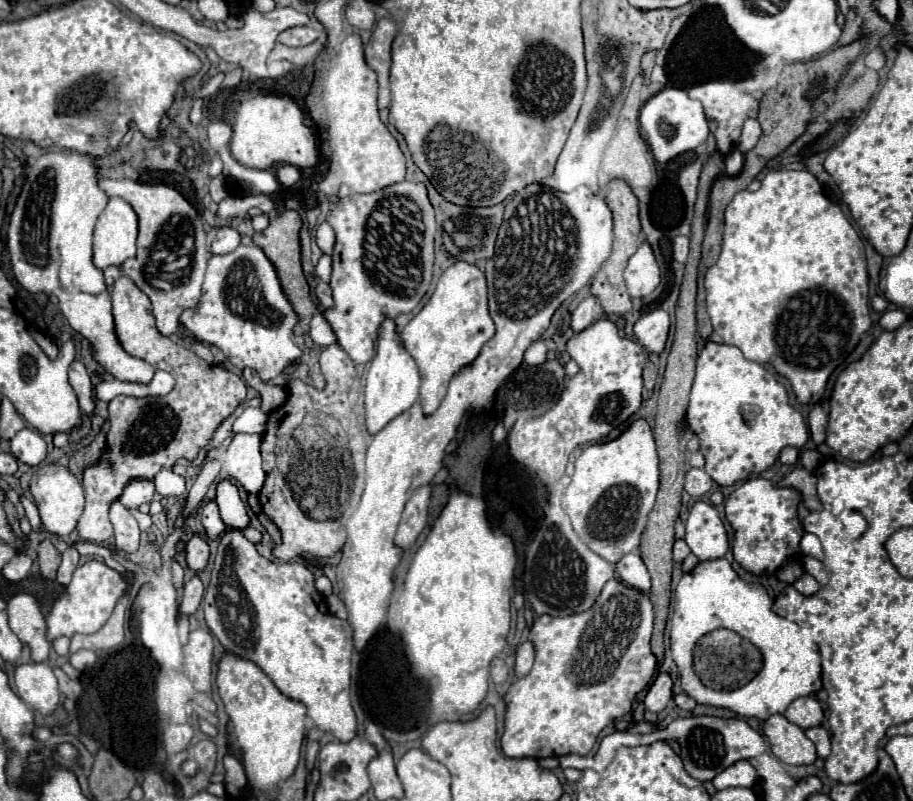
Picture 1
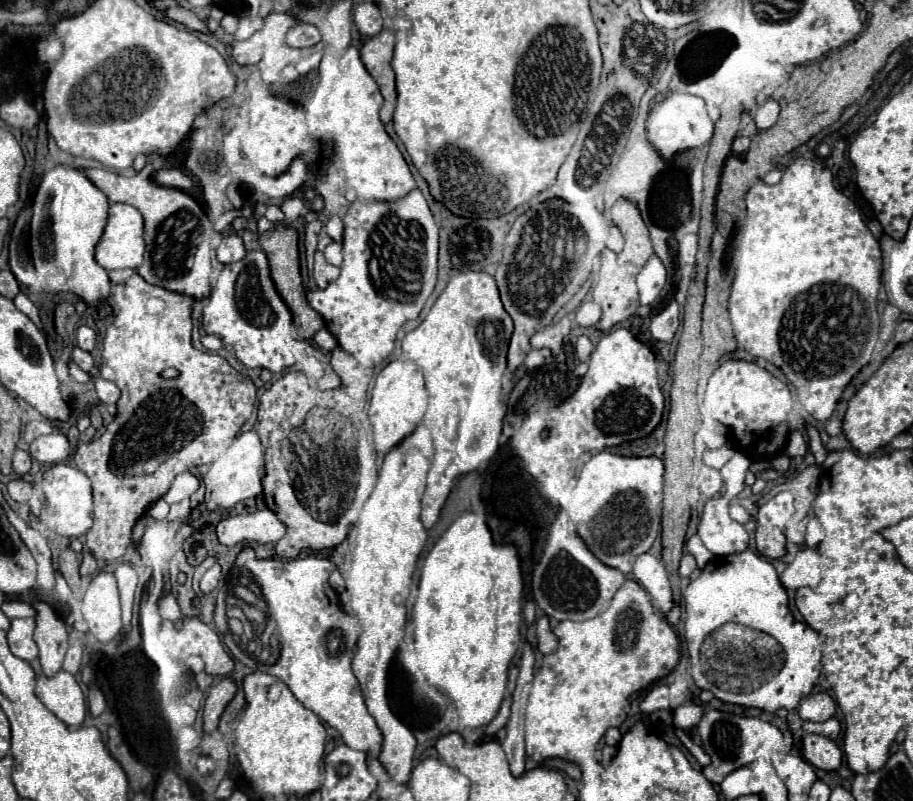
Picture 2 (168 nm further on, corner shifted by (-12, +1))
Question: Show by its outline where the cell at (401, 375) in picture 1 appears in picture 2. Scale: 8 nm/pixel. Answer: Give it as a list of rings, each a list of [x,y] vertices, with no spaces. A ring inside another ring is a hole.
[[[404,360],[388,362],[376,376],[368,410],[370,422],[374,426],[374,442],[378,452],[386,454],[404,436],[408,436],[416,428],[416,424],[424,418],[426,406],[428,406],[428,394],[424,390],[424,376],[420,374],[420,366]]]

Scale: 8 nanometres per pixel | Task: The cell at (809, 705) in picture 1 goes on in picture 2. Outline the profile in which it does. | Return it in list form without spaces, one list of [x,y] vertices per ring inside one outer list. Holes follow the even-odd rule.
[[[816,692],[800,702],[798,712],[804,722],[824,722],[834,716],[836,702],[826,692]]]

